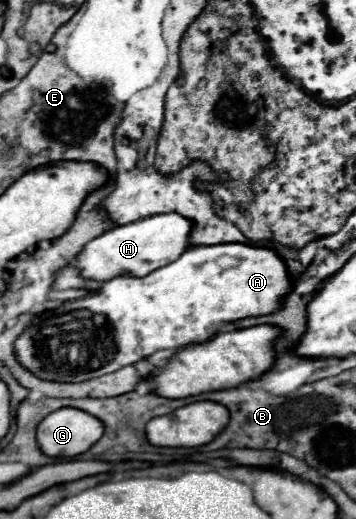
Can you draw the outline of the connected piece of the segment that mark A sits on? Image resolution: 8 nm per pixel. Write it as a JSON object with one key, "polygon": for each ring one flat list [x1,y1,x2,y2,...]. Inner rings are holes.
{"polygon":[[246,243,226,245,196,245,188,247,174,263,152,271,146,277,116,277,106,281,100,289,78,301,62,303,56,309,36,315,32,327,16,341,16,357,20,363,40,379,78,383,94,379,140,359,150,357,160,349,182,349,196,343,210,341,220,327,244,317,272,315,284,307,284,299,294,285,282,257,268,247]]}

